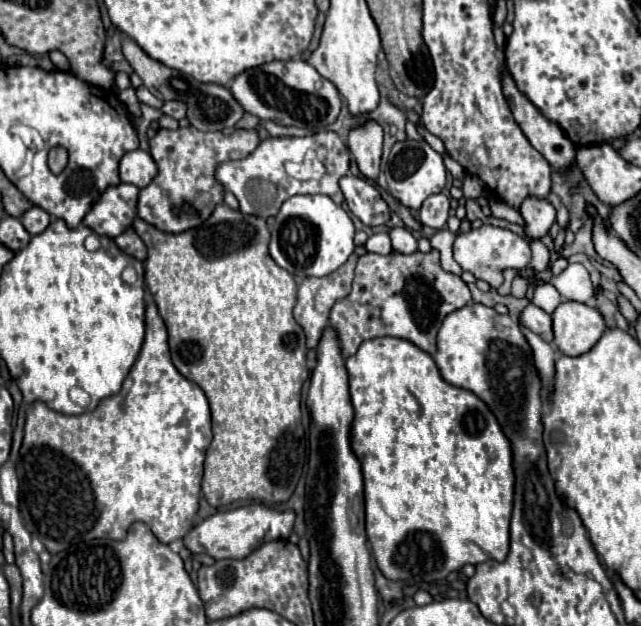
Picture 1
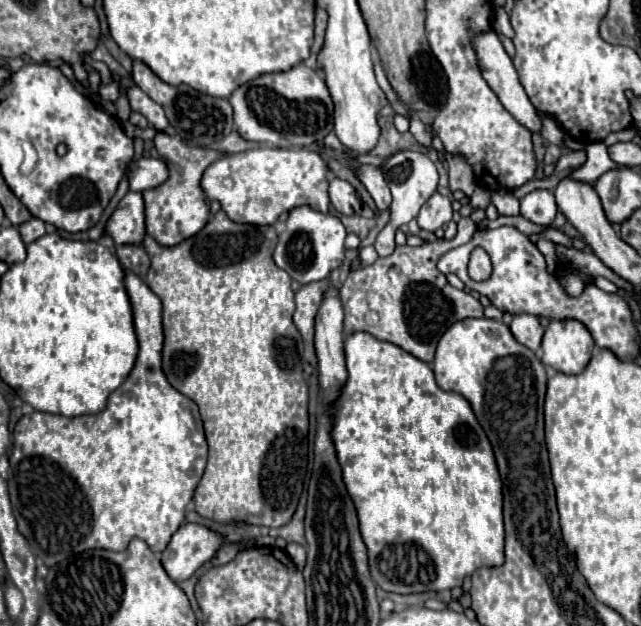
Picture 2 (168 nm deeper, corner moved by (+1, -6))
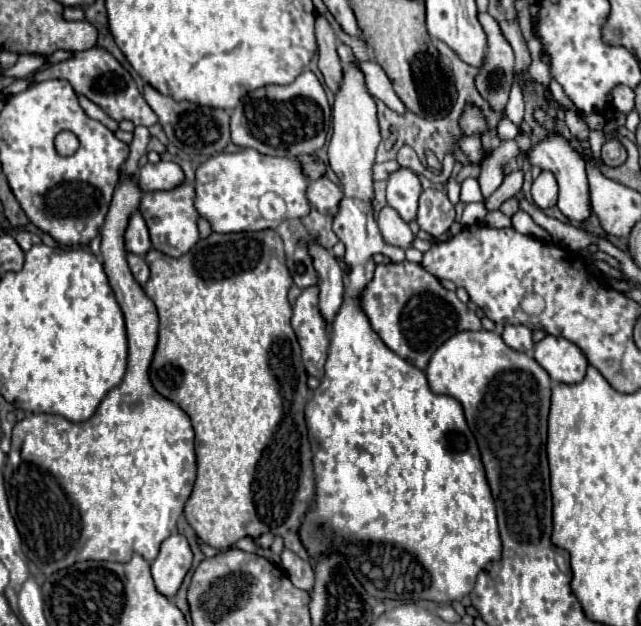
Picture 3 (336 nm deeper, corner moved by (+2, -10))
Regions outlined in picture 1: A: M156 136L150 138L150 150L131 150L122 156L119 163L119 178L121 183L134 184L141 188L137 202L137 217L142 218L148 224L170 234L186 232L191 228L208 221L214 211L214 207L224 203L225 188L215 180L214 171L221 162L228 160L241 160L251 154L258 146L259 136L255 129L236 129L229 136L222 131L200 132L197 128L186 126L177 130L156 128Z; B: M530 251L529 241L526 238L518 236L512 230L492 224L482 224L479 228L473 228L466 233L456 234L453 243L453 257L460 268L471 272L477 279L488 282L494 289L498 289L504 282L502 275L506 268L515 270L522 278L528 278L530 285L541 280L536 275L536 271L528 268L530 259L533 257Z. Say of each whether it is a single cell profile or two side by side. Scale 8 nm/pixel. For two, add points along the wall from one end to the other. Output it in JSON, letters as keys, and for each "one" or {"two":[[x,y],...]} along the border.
{"A":{"two":[[149,151],[157,166],[157,173],[141,189]]},"B":"one"}

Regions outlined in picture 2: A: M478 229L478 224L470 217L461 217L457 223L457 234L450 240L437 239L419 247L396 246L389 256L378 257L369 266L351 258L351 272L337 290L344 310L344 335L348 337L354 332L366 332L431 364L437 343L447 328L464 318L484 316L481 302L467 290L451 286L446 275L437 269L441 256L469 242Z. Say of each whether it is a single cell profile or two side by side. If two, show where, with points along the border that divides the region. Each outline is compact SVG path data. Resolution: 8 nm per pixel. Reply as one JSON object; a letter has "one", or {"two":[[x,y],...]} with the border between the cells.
{"A":"one"}

